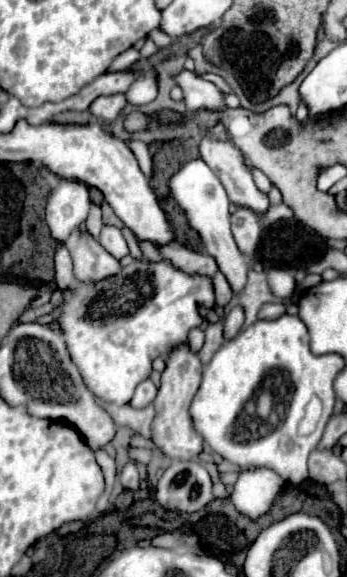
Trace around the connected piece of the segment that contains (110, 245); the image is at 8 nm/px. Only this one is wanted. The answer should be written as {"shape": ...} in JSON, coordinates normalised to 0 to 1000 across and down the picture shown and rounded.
{"shape":[[[294,392],[282,416],[300,426],[300,433],[317,437],[334,451],[346,451],[352,444],[369,440],[369,423],[363,423],[352,402],[334,392]]]}

